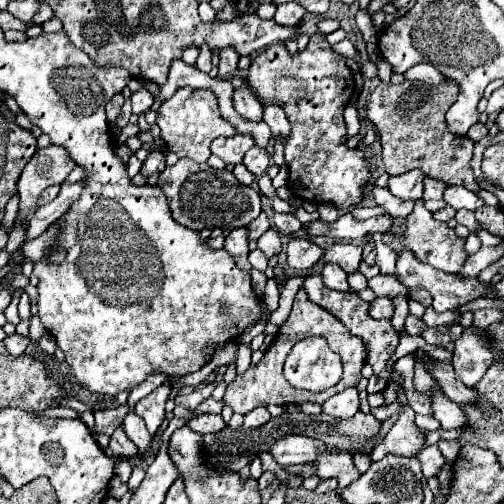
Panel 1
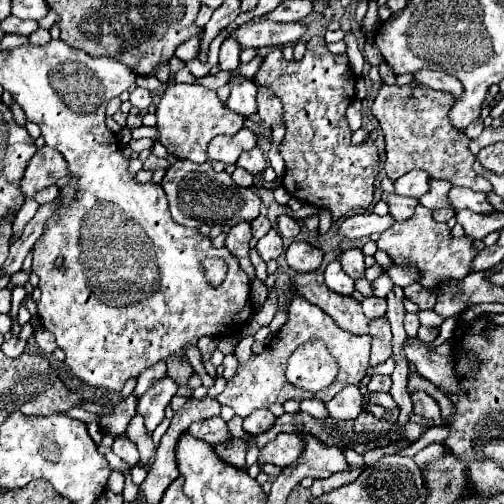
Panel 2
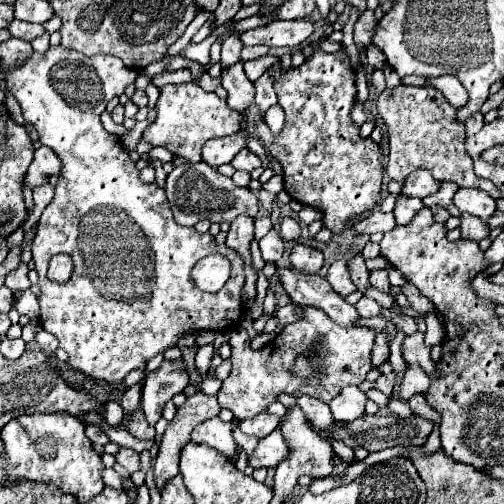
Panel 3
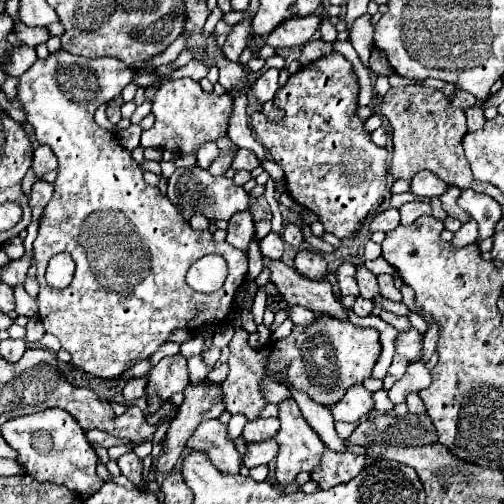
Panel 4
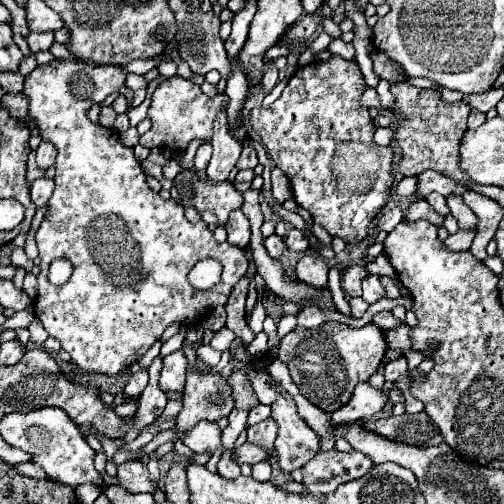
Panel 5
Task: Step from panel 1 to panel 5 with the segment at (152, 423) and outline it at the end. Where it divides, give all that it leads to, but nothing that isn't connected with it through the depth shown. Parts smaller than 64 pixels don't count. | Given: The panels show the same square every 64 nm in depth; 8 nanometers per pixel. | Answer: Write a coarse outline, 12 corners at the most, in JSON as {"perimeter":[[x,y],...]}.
{"perimeter":[[182,350],[164,356],[162,392],[182,392],[186,356]]}

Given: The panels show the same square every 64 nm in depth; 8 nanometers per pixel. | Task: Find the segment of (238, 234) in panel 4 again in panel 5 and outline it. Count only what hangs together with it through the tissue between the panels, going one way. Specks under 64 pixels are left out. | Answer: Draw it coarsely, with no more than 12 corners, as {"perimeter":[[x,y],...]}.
{"perimeter":[[242,210],[232,212],[224,228],[228,242],[242,250],[250,242],[250,224]]}

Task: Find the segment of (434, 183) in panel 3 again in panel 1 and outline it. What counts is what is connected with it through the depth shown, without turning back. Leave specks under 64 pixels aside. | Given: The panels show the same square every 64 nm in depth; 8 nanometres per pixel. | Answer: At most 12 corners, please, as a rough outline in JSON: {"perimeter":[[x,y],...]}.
{"perimeter":[[424,174],[390,176],[388,190],[402,200],[420,200]]}

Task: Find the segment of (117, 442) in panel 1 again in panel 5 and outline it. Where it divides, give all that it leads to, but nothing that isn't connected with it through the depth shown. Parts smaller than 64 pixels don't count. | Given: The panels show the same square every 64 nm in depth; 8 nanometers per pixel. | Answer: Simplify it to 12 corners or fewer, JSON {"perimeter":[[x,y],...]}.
{"perimeter":[[140,460],[118,466],[120,486],[128,492],[154,492]]}

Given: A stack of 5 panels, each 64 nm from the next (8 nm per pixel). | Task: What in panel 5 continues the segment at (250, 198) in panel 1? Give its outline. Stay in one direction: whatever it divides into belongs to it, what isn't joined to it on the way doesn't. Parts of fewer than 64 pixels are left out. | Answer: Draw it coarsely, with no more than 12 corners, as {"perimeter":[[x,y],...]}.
{"perimeter":[[182,170],[170,198],[184,208],[216,214],[225,225],[244,202],[228,180],[200,180]]}

